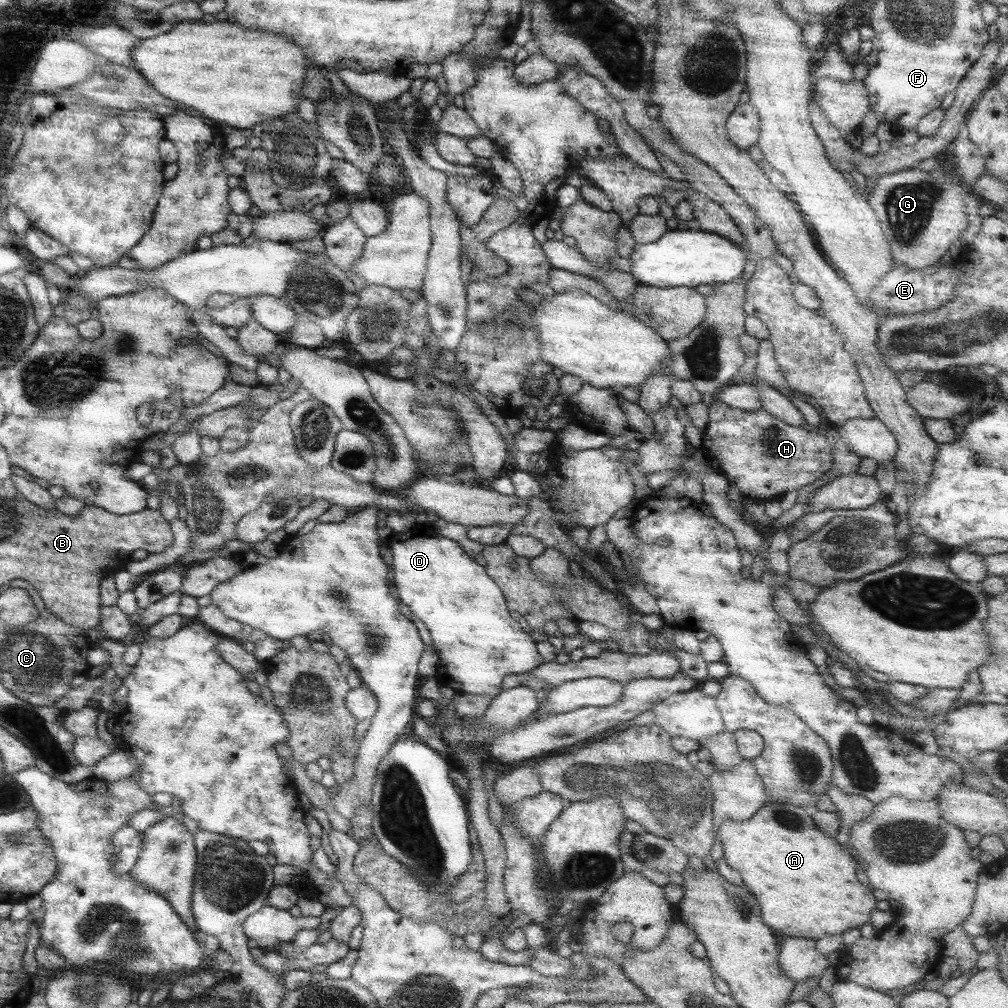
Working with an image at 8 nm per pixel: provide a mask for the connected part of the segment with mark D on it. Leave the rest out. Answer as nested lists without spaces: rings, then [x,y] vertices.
[[[416,530],[409,539],[400,540],[399,535],[392,535],[389,547],[392,550],[390,583],[393,594],[404,607],[414,612],[430,631],[434,649],[440,654],[439,668],[435,676],[438,684],[453,688],[457,693],[474,696],[481,694],[494,698],[502,691],[502,682],[506,676],[524,675],[543,664],[541,655],[536,650],[536,641],[514,620],[506,607],[506,599],[500,587],[482,564],[477,564],[454,540],[444,537],[430,537],[425,530]]]

